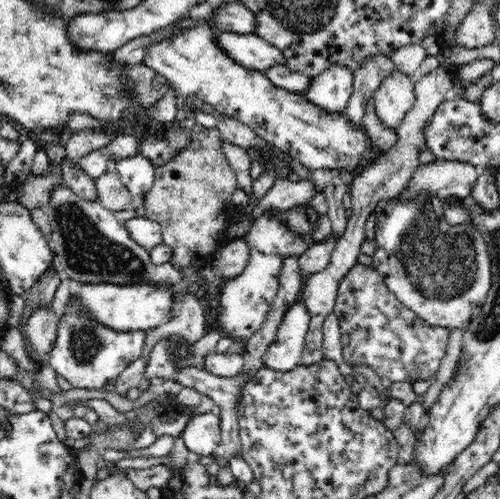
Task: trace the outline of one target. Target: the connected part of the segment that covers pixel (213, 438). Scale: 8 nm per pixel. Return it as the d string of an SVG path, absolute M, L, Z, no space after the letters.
M203 413L191 418L185 425L183 441L189 452L200 457L210 457L220 450L220 417L213 413Z

